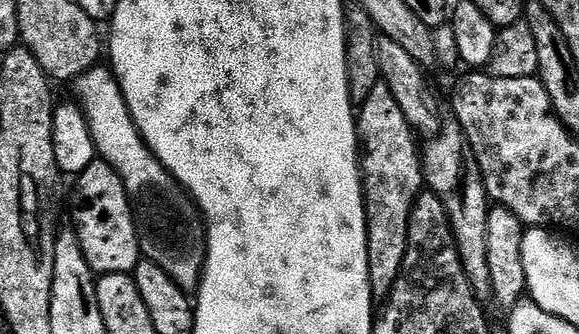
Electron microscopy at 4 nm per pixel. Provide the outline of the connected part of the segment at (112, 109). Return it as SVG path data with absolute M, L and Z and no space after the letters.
M111 67L89 68L87 72L76 77L74 87L76 87L77 96L75 99L84 109L84 116L88 119L99 159L114 166L116 172L124 179L124 185L128 190L136 214L136 227L140 234L140 251L143 259L158 262L158 266L162 266L162 270L166 270L166 274L170 274L170 278L174 278L174 282L179 288L199 289L200 278L204 274L206 225L199 208L196 207L196 201L165 170L164 163L148 149L148 143L144 141L144 135L138 130L134 118L126 106L126 98L122 94L120 83L116 81L116 73L112 71Z

